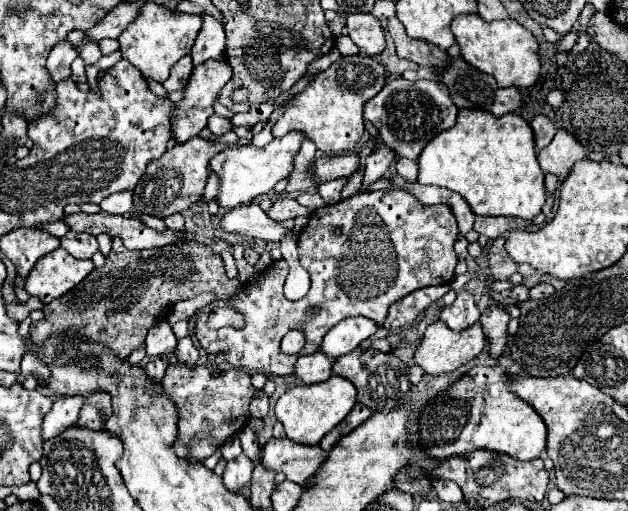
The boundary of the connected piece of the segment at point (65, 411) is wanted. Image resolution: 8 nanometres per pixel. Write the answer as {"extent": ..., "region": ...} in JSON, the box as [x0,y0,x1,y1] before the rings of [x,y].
{"extent":[42,394,84,440],"region":[[[74,394],[74,396],[58,396],[52,410],[44,416],[42,422],[42,436],[44,440],[60,434],[66,426],[74,424],[78,420],[78,412],[84,404],[84,396]]]}

